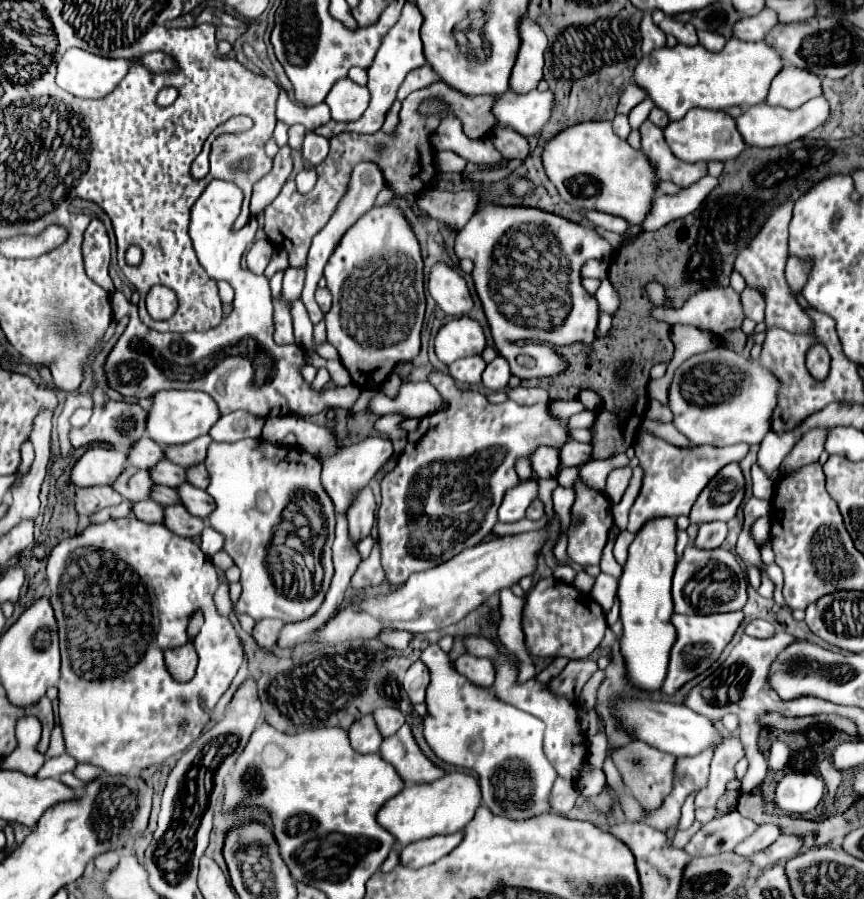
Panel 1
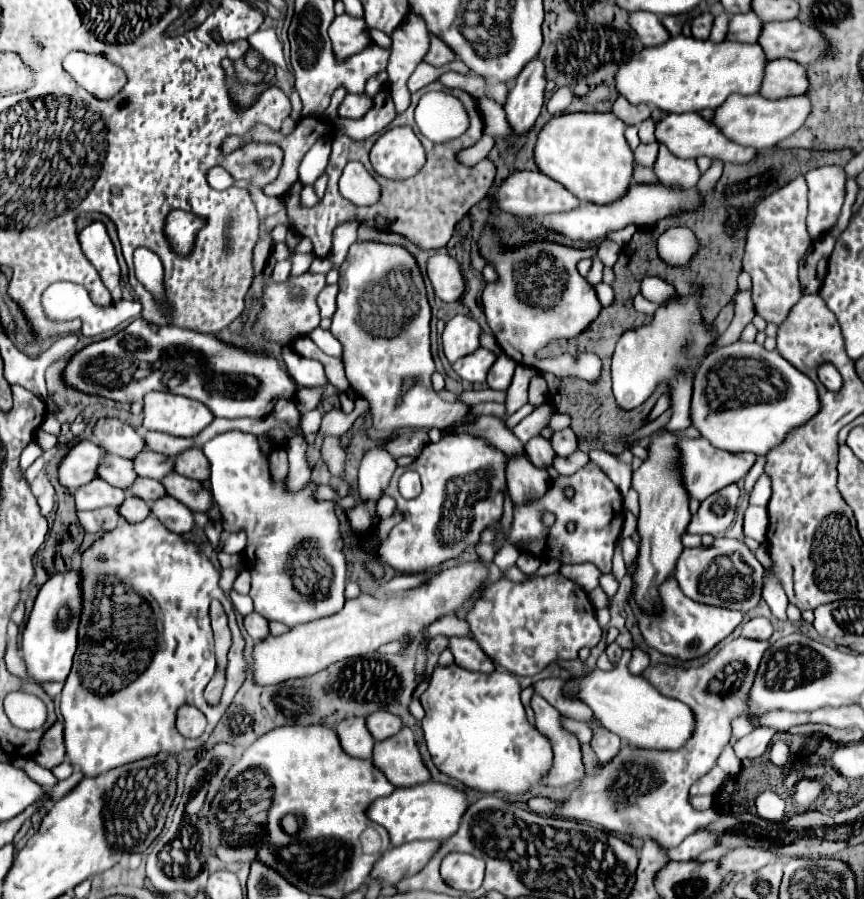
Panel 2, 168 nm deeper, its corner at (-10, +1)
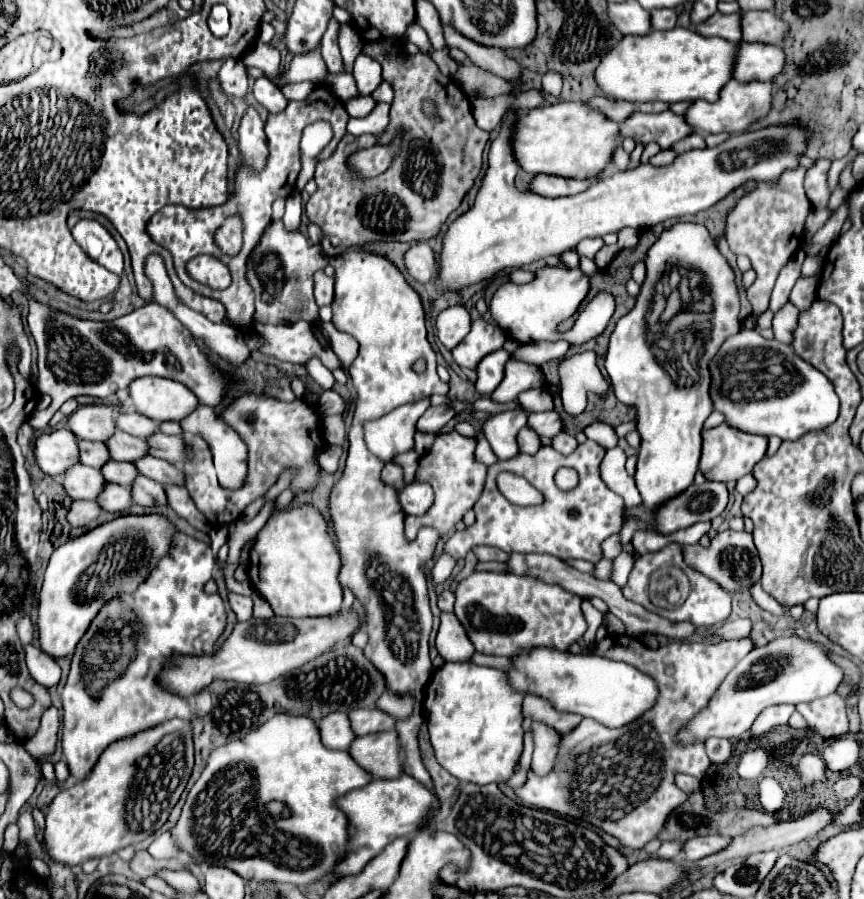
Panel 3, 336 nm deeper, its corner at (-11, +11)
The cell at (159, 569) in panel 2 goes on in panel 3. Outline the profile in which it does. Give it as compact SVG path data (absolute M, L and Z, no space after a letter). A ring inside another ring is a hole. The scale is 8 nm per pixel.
M176 532L172 536L172 546L168 550L168 556L162 556L154 570L146 576L146 580L136 588L136 592L126 594L124 600L116 598L110 600L92 620L88 632L82 636L82 640L76 646L70 674L66 680L66 686L62 688L62 754L68 762L70 774L76 780L82 780L100 754L114 744L116 740L134 736L138 732L144 732L148 728L160 726L172 718L182 720L198 720L200 716L206 716L208 710L212 710L212 698L208 688L204 692L198 692L196 696L190 696L188 700L180 700L180 696L172 696L168 690L162 688L158 676L160 668L164 668L164 660L172 658L174 654L180 656L210 656L226 628L226 606L220 594L206 594L204 584L212 578L214 570L214 554L208 544L186 536L182 532Z

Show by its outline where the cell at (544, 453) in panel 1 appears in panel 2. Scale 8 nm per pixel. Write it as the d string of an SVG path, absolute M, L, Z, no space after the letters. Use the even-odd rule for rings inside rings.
M535 436L525 444L525 454L537 468L549 466L555 458L555 454L551 452L551 442L547 442L547 438L541 436Z

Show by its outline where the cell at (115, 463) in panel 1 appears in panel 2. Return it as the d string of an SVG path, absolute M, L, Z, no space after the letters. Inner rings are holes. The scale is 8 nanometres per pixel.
M79 440L67 454L61 458L57 466L57 480L61 486L75 490L87 482L91 482L95 474L95 466L99 466L105 450L101 450L95 442Z

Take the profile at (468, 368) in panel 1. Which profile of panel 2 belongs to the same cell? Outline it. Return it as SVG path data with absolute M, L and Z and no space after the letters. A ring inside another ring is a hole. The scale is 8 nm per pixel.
M477 348L473 354L467 354L463 358L459 358L453 364L453 370L467 382L473 384L483 384L489 372L489 366L495 362L495 352L487 350L487 348Z

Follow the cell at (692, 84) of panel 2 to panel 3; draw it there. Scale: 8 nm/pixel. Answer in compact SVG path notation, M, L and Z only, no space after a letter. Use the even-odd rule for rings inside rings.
M674 28L668 32L650 32L646 36L624 36L620 44L608 52L600 66L596 68L596 82L604 94L628 100L628 102L654 102L662 100L666 104L682 102L682 100L718 100L720 88L728 80L732 80L732 58L736 58L736 44L724 42L714 36L700 36L692 28Z

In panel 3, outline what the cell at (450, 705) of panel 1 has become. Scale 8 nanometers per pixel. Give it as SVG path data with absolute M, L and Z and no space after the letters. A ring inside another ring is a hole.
M446 662L442 668L434 670L422 700L422 712L428 722L430 742L440 766L462 782L472 784L508 782L508 778L516 770L516 764L524 748L524 728L522 728L524 716L520 712L522 700L524 694L516 692L508 680L508 674L498 668L478 666L474 662Z

